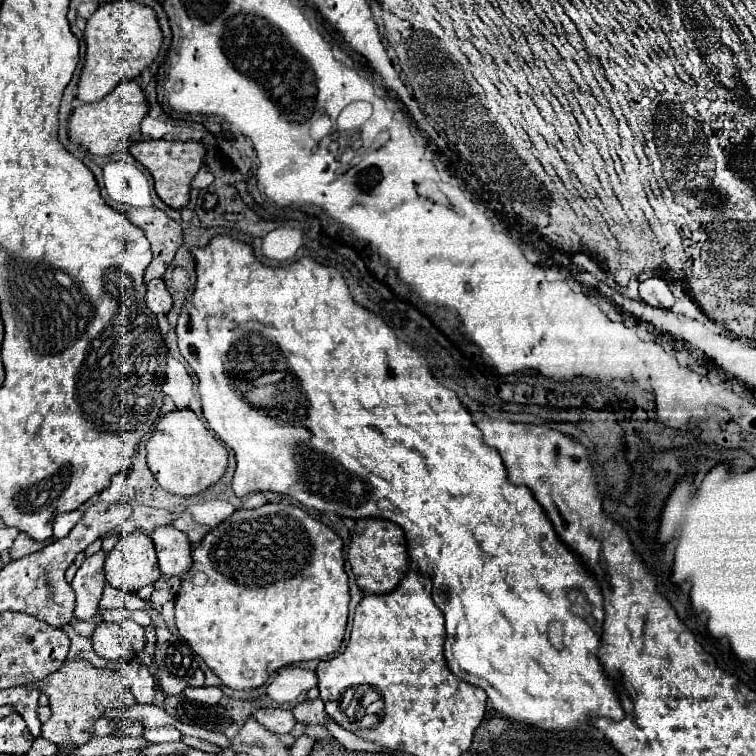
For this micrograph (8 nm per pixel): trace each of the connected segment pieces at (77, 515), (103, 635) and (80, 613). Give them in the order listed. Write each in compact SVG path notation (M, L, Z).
M77 509L77 511L71 511L71 513L61 513L57 515L55 523L53 523L53 537L55 539L61 539L61 537L67 537L69 531L81 521L83 513Z
M101 621L95 627L91 635L91 645L95 653L107 661L121 661L125 655L133 651L127 637L117 633L117 623L107 623L107 621Z
M103 551L87 557L71 583L71 587L77 595L75 617L79 617L79 619L91 619L97 613L97 605L103 595L103 587L107 585L105 573L103 573L103 561L105 561Z

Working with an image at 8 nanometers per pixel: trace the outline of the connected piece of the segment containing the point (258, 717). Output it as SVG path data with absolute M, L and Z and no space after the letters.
M271 707L271 709L257 709L253 715L255 721L259 721L265 729L269 729L271 733L277 735L285 735L291 733L293 725L297 723L291 709L279 709L279 707Z

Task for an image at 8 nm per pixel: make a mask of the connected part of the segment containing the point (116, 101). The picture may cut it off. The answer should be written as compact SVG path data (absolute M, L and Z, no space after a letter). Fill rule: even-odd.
M131 79L127 83L117 85L101 101L77 107L69 121L69 137L75 143L85 145L93 155L111 155L121 141L127 141L129 137L139 133L141 121L147 115L147 111L149 111L149 107L145 101L145 93L139 87L137 79Z

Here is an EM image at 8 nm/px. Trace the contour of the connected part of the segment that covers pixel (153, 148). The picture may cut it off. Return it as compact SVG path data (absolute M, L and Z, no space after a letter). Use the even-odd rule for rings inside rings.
M137 141L131 145L131 155L149 169L149 173L153 175L155 181L155 191L157 195L175 209L181 209L189 203L189 187L193 177L197 175L197 171L203 165L203 157L205 157L205 145L199 141Z

